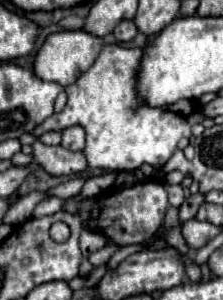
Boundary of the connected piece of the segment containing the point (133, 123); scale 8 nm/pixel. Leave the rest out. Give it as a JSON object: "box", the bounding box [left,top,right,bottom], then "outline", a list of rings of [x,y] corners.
{"box":[31,44,201,172],"outline":[[[105,44],[101,54],[97,56],[97,60],[93,62],[93,66],[81,74],[77,78],[75,84],[67,86],[67,104],[61,112],[55,112],[53,116],[49,116],[45,122],[41,122],[41,126],[35,126],[35,130],[31,132],[33,136],[41,136],[49,130],[61,132],[69,126],[81,126],[87,134],[87,144],[85,144],[85,160],[91,168],[99,168],[99,170],[109,170],[109,172],[123,172],[123,170],[137,170],[143,164],[165,164],[173,152],[177,150],[177,144],[181,138],[189,138],[191,136],[191,126],[195,122],[201,122],[201,114],[199,112],[191,112],[189,116],[185,114],[175,114],[163,108],[149,108],[143,106],[137,100],[137,92],[135,92],[135,74],[139,70],[139,60],[141,60],[143,50],[135,48],[123,48],[117,44]]]}

